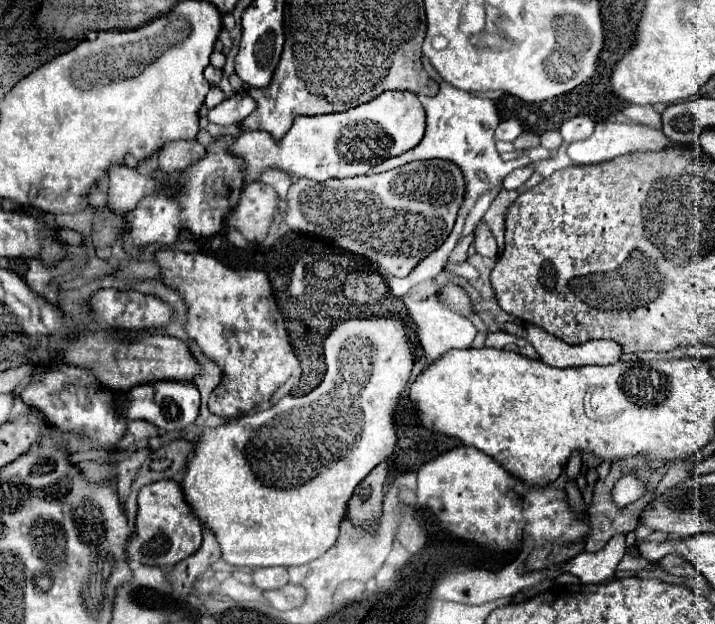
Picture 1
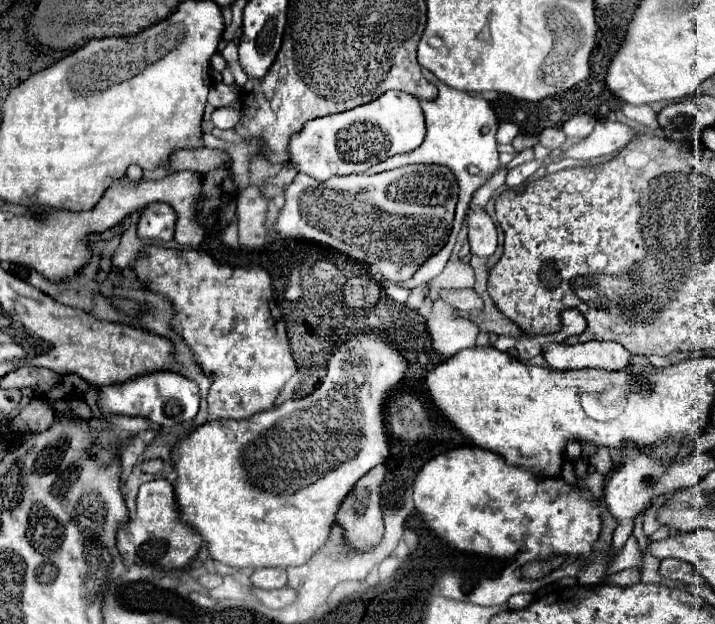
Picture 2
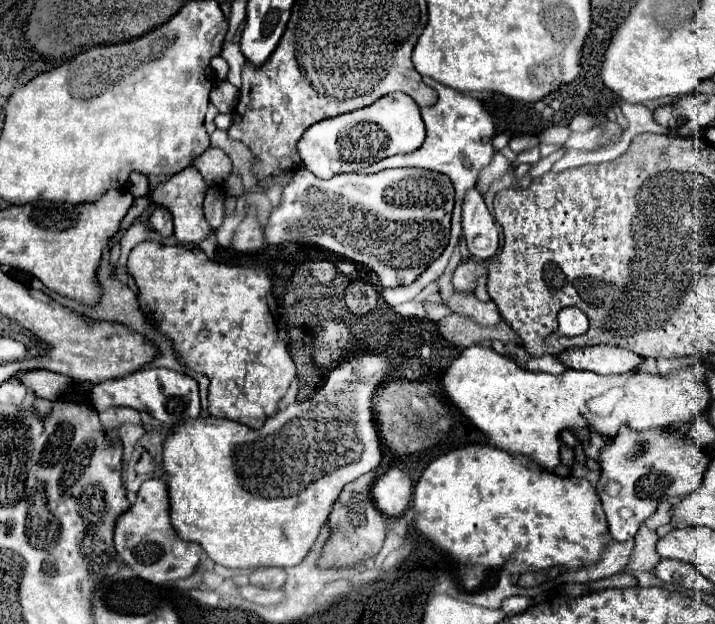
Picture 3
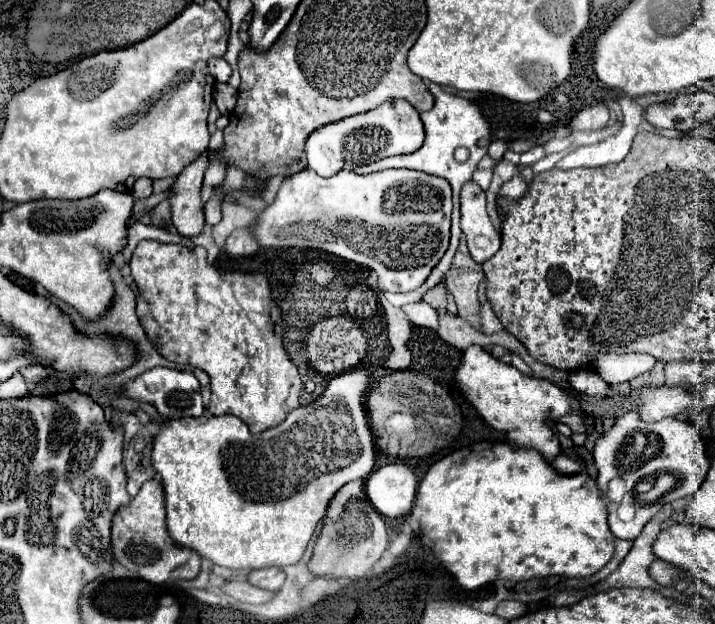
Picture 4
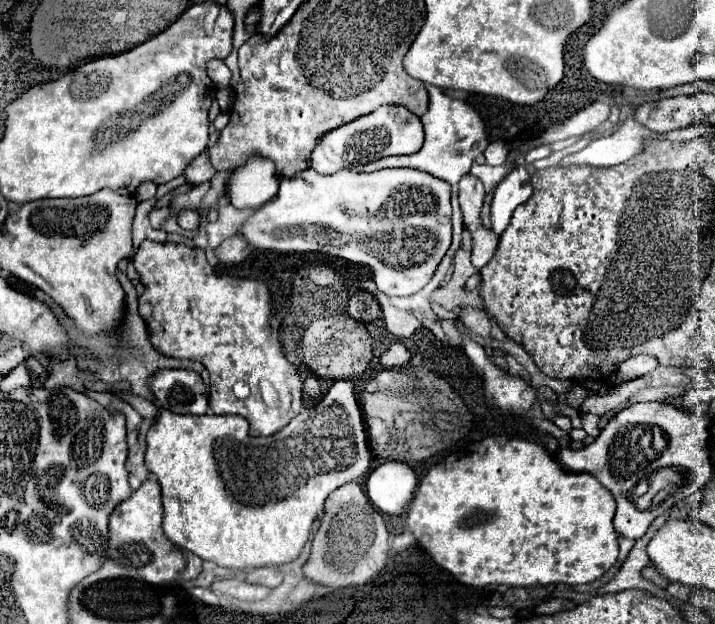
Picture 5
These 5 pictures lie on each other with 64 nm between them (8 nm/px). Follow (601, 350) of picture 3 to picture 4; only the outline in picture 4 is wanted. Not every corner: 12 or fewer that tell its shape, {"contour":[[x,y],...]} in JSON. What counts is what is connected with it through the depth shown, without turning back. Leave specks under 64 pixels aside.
{"contour":[[650,354],[596,356],[594,370],[620,384],[650,372]]}

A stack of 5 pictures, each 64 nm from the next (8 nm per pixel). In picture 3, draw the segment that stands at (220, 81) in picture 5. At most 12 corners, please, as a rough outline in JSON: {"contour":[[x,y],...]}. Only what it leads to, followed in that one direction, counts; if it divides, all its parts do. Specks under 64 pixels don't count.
{"contour":[[222,56],[212,58],[210,66],[220,80],[228,76],[228,64]]}

